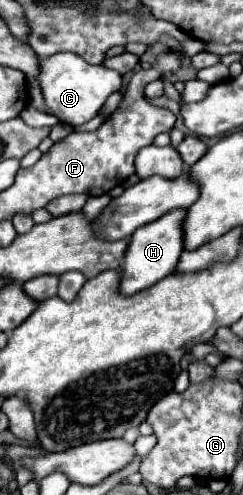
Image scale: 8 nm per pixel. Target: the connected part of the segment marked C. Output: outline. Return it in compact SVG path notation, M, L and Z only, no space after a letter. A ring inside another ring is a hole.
M61 51L49 57L39 57L39 85L47 111L61 123L79 127L99 113L111 93L121 89L121 75L105 65L91 65L75 53Z

